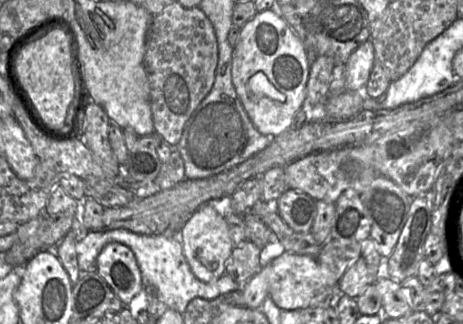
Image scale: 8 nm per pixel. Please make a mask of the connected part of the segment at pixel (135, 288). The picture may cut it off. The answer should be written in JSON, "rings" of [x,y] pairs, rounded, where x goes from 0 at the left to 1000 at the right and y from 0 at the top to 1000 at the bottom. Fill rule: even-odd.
{"rings":[[[255,747],[231,753],[210,793],[212,846],[274,948],[311,886],[285,772]]]}

